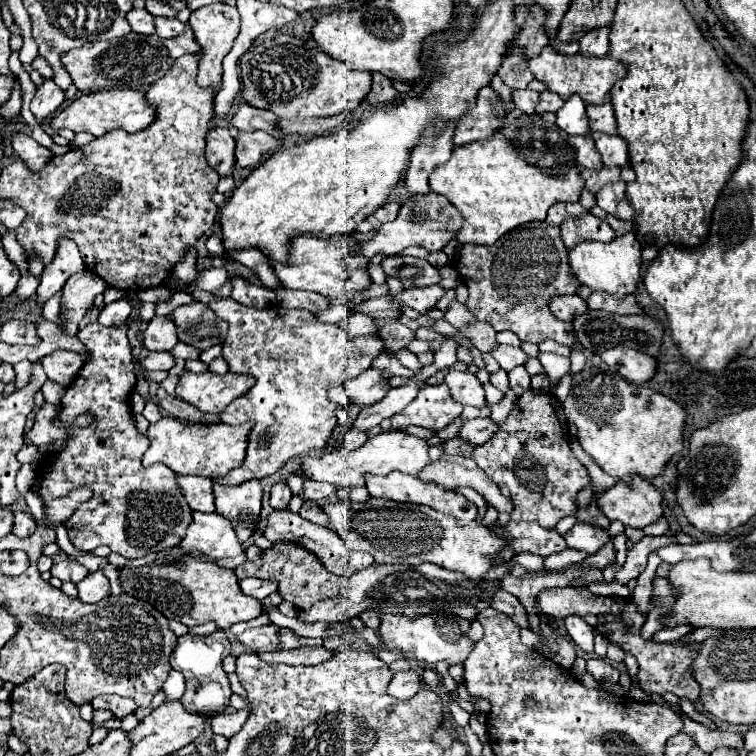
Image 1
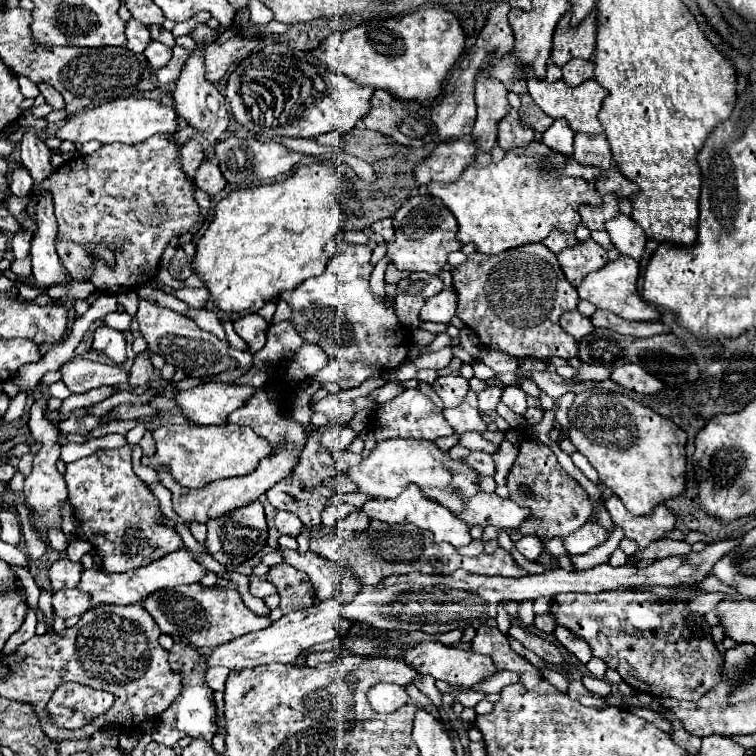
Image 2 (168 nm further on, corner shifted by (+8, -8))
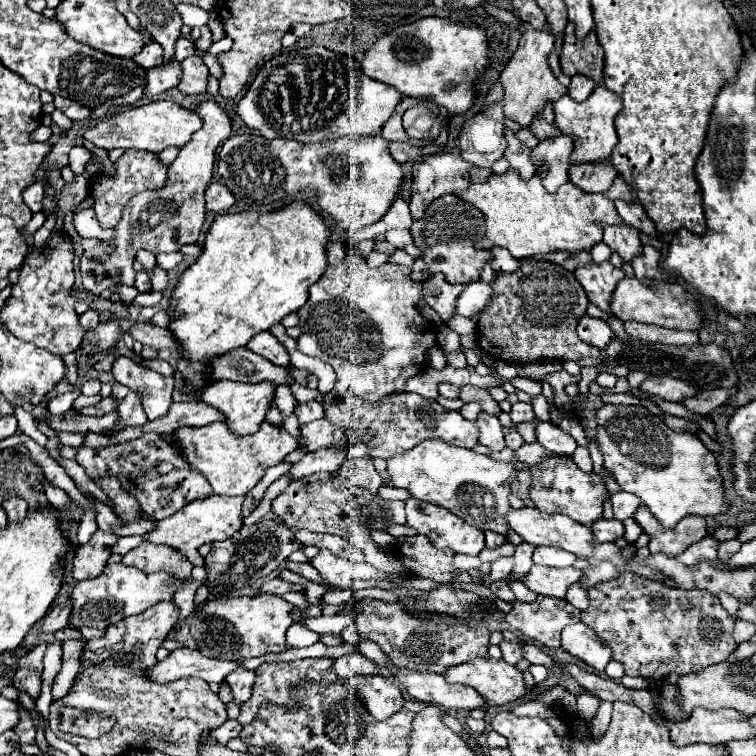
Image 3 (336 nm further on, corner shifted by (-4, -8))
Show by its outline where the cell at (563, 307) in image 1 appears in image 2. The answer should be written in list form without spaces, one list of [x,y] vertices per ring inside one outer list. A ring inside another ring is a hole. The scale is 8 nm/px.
[[[574,310],[574,312],[564,312],[562,318],[560,318],[560,326],[562,326],[570,336],[574,336],[574,340],[582,340],[584,336],[588,336],[588,334],[594,330],[590,318],[582,316],[578,310]]]

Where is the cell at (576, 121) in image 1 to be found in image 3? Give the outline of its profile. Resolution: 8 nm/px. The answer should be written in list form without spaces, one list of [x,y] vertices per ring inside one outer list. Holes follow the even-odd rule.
[[[558,134],[554,138],[546,138],[532,150],[534,160],[548,164],[548,170],[542,172],[544,188],[548,192],[552,192],[558,186],[562,186],[564,182],[568,182],[572,150],[574,150],[574,140],[568,134]]]

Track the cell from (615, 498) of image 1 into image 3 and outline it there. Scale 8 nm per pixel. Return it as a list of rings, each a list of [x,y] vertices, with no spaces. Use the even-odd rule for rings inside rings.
[[[638,506],[632,518],[642,526],[642,530],[650,536],[650,552],[652,554],[672,554],[686,550],[690,544],[702,540],[708,534],[706,520],[702,516],[682,518],[674,528],[664,528],[646,506]]]

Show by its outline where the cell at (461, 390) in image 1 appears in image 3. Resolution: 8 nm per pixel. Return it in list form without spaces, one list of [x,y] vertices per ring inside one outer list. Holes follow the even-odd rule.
[[[480,412],[476,418],[476,426],[480,430],[480,438],[478,438],[480,444],[488,446],[490,450],[504,448],[504,430],[502,430],[498,416],[488,414],[488,412]]]

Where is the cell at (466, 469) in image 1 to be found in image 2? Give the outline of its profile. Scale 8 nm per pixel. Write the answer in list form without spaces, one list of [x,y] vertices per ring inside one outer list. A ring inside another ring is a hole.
[[[480,492],[472,502],[468,502],[468,514],[460,514],[466,524],[496,526],[496,528],[520,528],[520,524],[530,518],[528,508],[520,508],[512,500],[504,500],[496,494]]]

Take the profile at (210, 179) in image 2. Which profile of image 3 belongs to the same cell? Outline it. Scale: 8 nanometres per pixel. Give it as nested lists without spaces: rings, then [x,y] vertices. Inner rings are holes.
[[[220,180],[212,182],[206,188],[206,208],[208,210],[212,210],[216,214],[224,214],[232,204],[234,204],[234,196]]]

